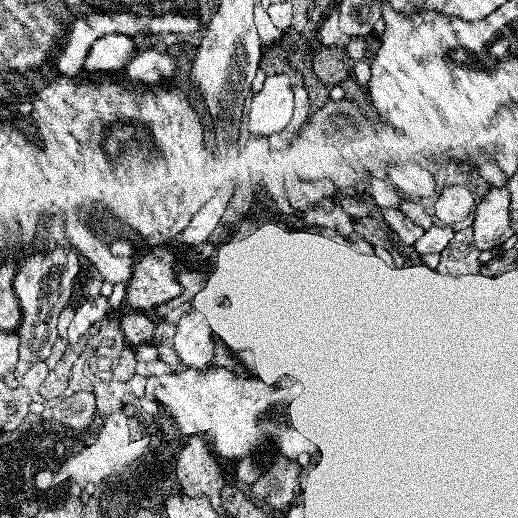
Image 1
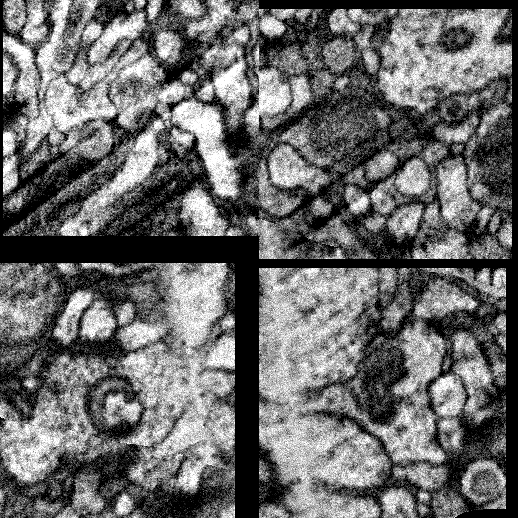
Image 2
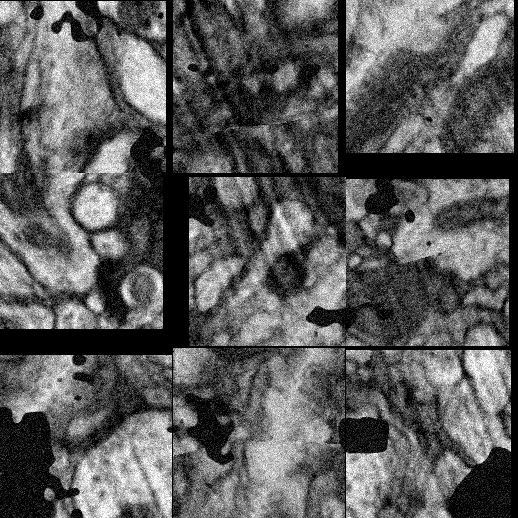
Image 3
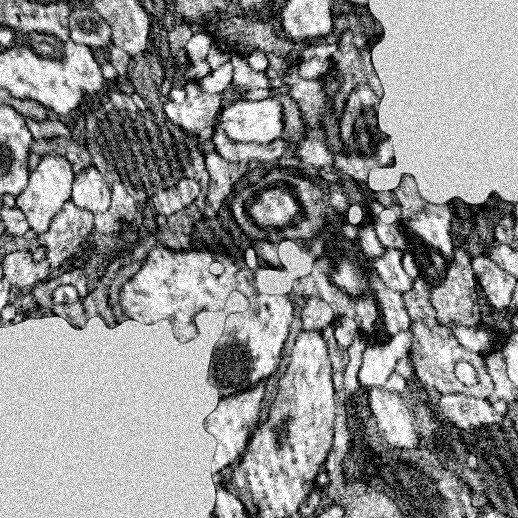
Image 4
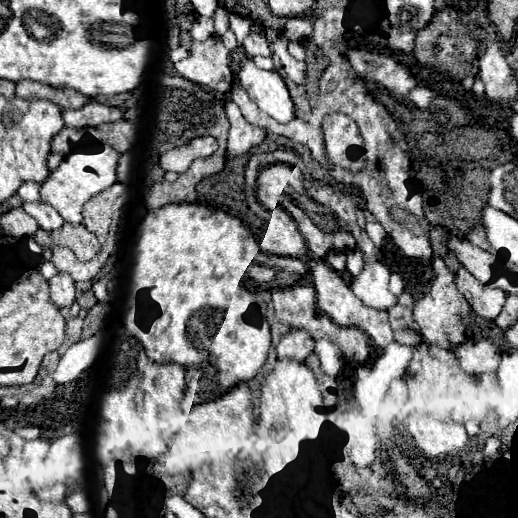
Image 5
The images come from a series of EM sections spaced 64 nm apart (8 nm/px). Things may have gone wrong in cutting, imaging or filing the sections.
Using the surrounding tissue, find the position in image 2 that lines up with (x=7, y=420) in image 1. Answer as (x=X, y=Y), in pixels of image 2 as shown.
(x=27, y=152)

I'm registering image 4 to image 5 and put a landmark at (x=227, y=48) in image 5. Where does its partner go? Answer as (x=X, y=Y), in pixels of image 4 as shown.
(x=217, y=93)

